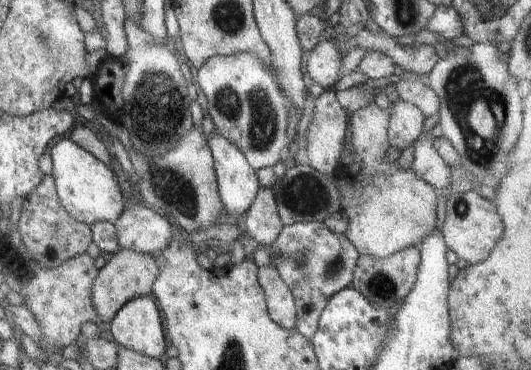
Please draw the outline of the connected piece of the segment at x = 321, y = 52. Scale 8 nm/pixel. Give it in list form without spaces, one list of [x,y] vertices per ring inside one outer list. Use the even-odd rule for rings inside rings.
[[[322,35],[318,44],[310,51],[310,56],[308,60],[304,61],[304,73],[307,75],[308,82],[318,82],[320,86],[323,86],[325,90],[329,90],[335,87],[338,80],[341,79],[341,75],[338,71],[341,67],[341,52],[338,52],[334,42],[330,38]]]

